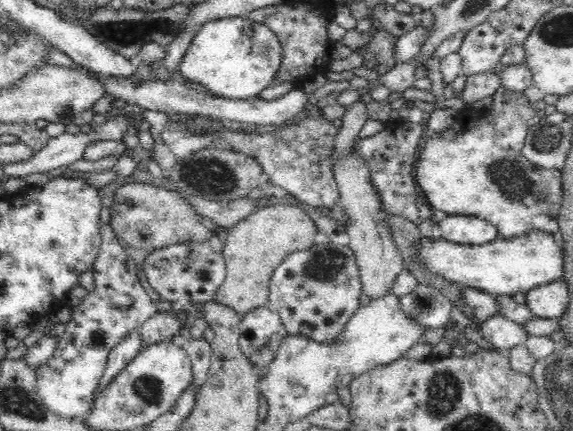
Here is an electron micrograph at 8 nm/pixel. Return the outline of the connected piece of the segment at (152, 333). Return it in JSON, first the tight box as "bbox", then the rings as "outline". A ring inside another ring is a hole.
{"bbox":[139,312,182,346],"outline":[[[158,312],[152,318],[146,320],[139,328],[143,346],[150,346],[150,344],[166,340],[170,341],[174,335],[178,335],[182,327],[180,327],[180,321],[178,321],[176,314],[176,312],[174,312],[174,315],[172,315],[172,312]]]}

